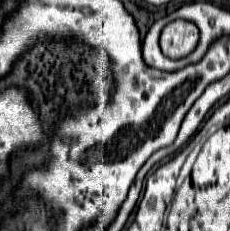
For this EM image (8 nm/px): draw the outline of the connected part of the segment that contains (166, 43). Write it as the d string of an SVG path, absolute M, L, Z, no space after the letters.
M188 20L170 22L160 34L160 50L168 58L184 58L198 44L198 28Z

